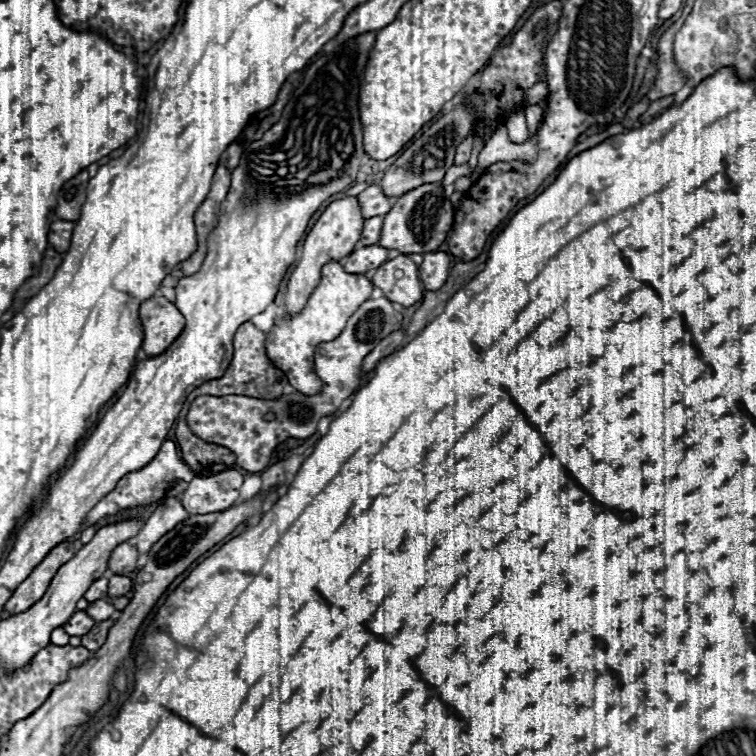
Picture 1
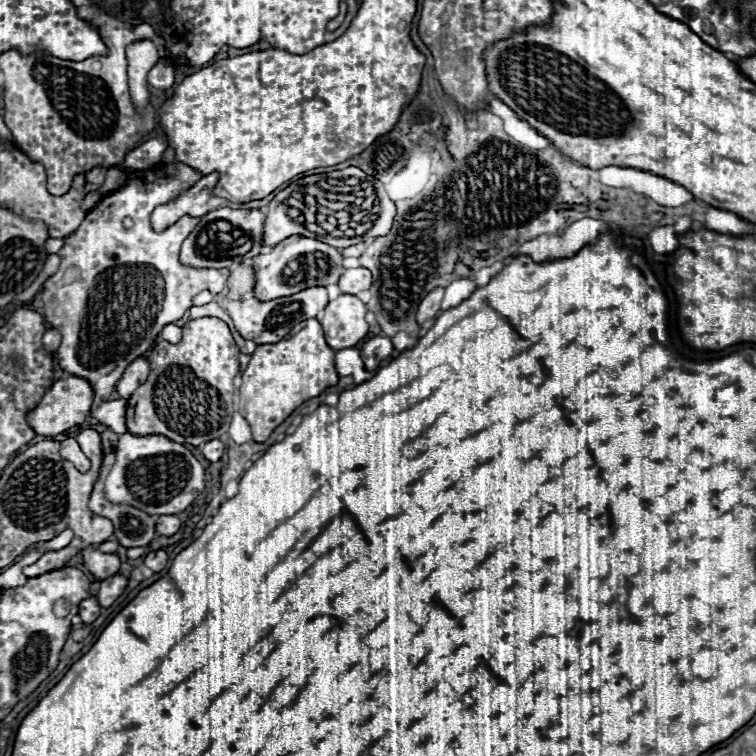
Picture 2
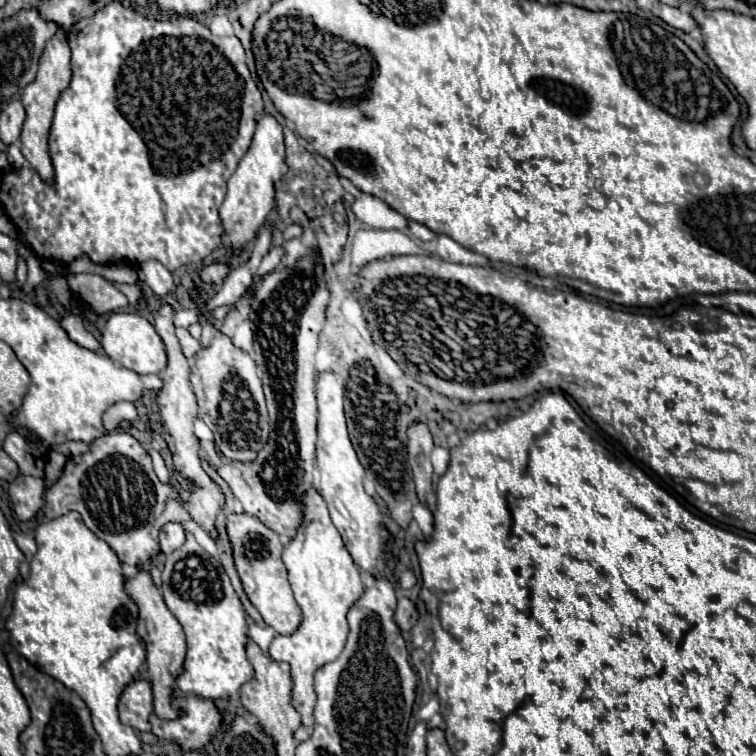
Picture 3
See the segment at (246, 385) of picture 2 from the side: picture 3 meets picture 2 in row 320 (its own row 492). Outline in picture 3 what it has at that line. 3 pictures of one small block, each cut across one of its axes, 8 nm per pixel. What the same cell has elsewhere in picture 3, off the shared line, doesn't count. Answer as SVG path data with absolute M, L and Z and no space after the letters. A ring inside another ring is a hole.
M308 488L302 498L302 524L296 530L296 536L290 540L290 552L286 552L286 546L282 550L282 562L288 570L294 598L302 610L302 622L294 634L276 636L268 650L270 658L284 660L292 668L292 706L302 716L302 726L294 732L298 742L308 740L312 734L312 712L316 704L312 676L320 664L336 660L336 656L340 656L344 650L344 640L348 636L348 608L360 598L360 592L364 592L358 568L346 550L340 532L328 516L326 502L314 488Z

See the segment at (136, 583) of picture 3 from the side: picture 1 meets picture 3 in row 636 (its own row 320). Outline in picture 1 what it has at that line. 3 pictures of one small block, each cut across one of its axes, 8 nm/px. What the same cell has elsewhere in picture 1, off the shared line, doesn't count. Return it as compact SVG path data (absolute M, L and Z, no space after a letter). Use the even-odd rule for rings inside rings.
M152 296L140 306L140 320L144 326L142 348L148 356L162 354L184 330L184 316L164 296Z

